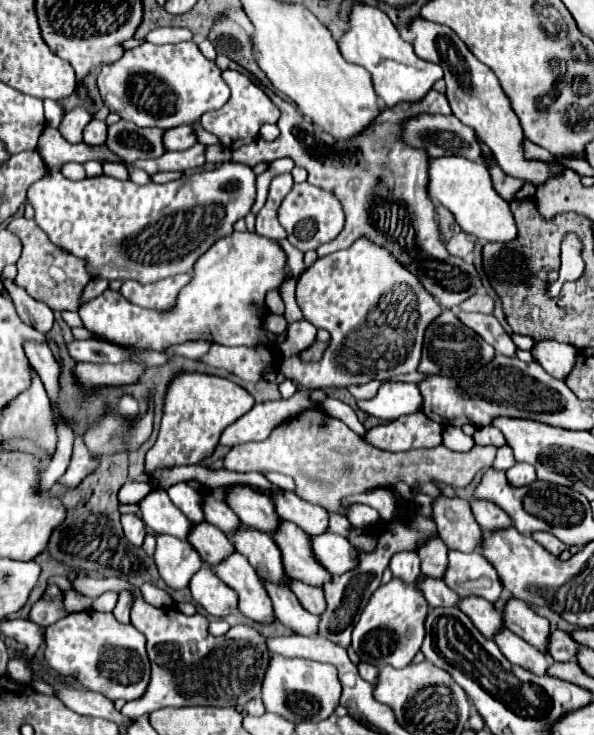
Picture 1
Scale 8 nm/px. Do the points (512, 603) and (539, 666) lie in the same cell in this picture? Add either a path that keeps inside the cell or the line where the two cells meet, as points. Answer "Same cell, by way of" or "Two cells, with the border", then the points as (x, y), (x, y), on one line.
Two cells, with the border (504, 628), (509, 629), (509, 631), (519, 635), (527, 643), (537, 647), (539, 651), (542, 651), (542, 654), (546, 655), (550, 662)

